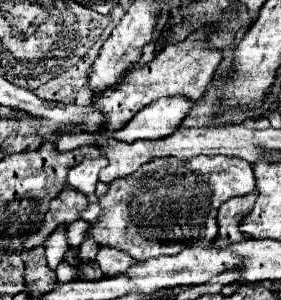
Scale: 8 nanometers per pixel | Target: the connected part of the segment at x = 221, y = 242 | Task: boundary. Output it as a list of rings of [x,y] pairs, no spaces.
[[[255,189],[246,196],[230,198],[220,206],[220,210],[218,210],[218,238],[212,242],[214,248],[224,248],[234,242],[246,240],[246,236],[240,232],[240,222],[244,220],[244,216],[250,214],[250,208],[254,208],[258,194],[258,190]]]

